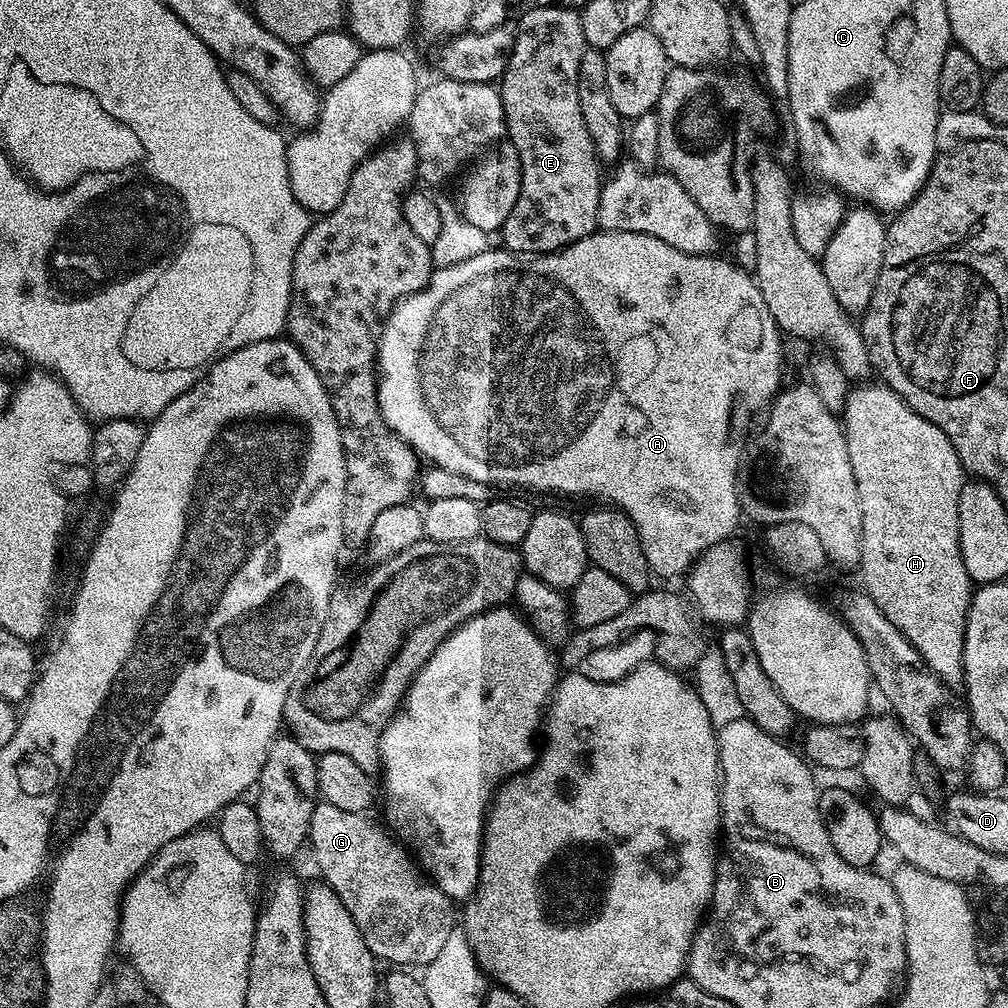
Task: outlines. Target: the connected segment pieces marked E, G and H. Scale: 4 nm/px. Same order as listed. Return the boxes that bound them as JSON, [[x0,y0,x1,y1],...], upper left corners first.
[[498,3,602,254],[309,801,456,968],[842,382,974,686]]

